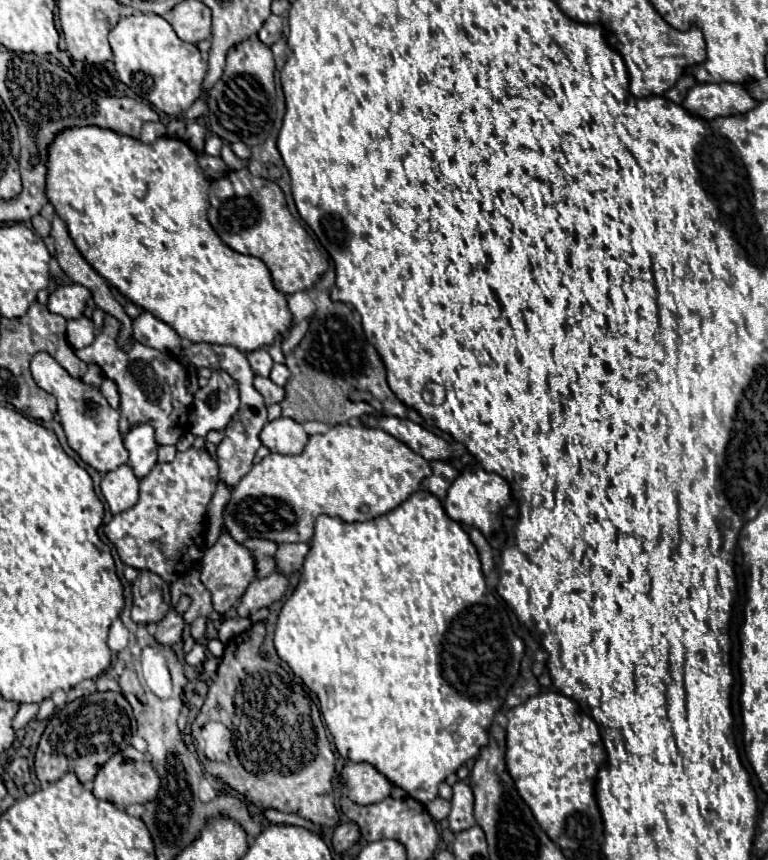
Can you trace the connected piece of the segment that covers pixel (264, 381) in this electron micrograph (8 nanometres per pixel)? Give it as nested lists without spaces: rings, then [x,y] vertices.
[[[257,375],[255,377],[255,389],[263,395],[263,399],[265,399],[265,405],[273,405],[273,403],[281,403],[283,401],[283,397],[285,397],[285,393],[283,393],[283,387],[279,387],[279,385],[275,385],[269,377],[261,377],[261,375]]]

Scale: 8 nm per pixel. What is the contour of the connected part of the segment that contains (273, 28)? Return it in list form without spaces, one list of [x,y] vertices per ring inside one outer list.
[[[271,15],[271,17],[263,23],[263,27],[261,27],[261,31],[259,31],[259,39],[261,39],[265,45],[273,45],[273,43],[281,37],[281,33],[283,33],[283,17]]]

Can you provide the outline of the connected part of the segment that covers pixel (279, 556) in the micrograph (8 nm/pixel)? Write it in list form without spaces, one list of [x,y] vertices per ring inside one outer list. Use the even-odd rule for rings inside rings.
[[[281,543],[275,553],[275,563],[279,573],[291,575],[293,571],[299,571],[303,567],[307,551],[309,551],[307,543]]]

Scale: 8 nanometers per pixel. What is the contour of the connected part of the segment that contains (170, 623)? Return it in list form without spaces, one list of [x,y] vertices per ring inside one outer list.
[[[171,609],[169,615],[157,625],[153,637],[155,637],[155,643],[173,647],[177,641],[181,641],[181,633],[183,633],[183,619]]]

